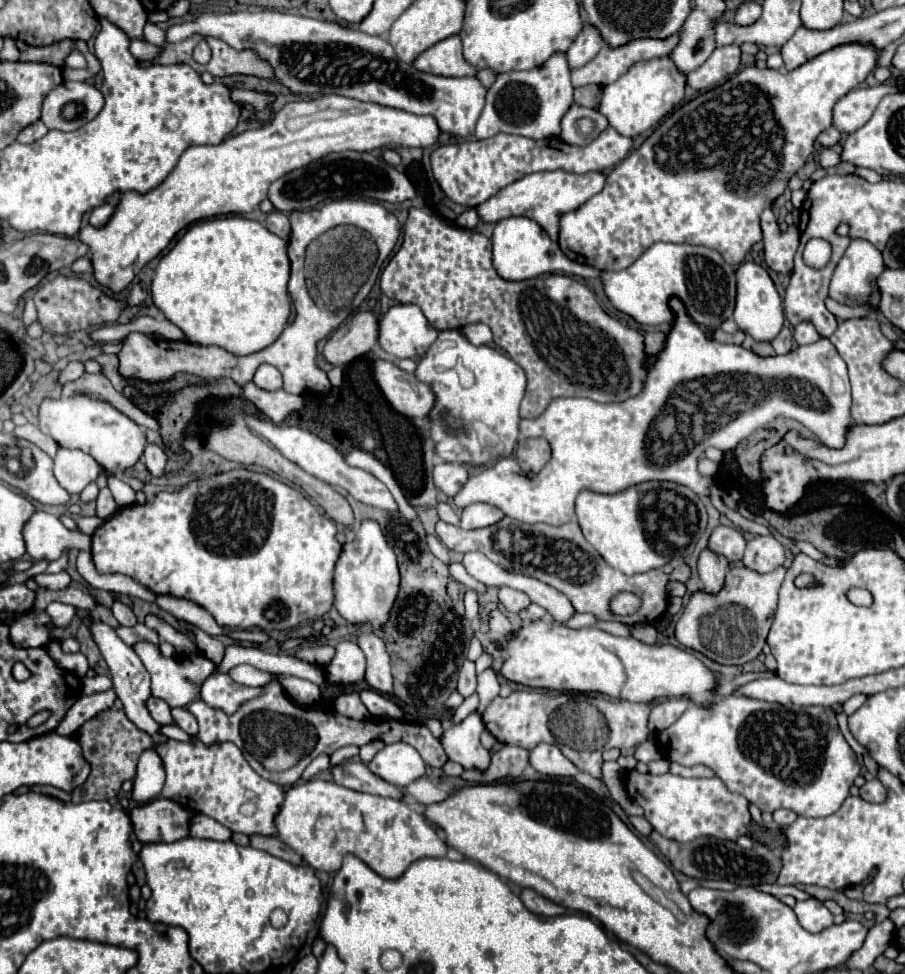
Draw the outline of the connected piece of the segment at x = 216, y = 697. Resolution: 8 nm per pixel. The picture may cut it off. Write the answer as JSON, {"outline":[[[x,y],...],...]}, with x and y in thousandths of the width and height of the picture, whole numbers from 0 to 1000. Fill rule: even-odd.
{"outline":[[[234,691],[223,703],[221,718],[228,724],[232,724],[236,728],[243,728],[243,730],[248,730],[252,734],[261,732],[261,728],[265,728],[265,724],[270,720],[283,718],[292,709],[292,705],[272,705],[272,703],[263,703],[263,701],[256,703],[252,699],[254,695],[248,695],[248,693],[250,691]],[[243,724],[250,724],[250,726],[243,726]]]}

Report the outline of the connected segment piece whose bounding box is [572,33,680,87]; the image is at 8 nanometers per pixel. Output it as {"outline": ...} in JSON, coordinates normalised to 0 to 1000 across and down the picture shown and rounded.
{"outline":[[[745,34],[736,40],[703,40],[694,42],[694,46],[685,46],[681,50],[667,46],[661,56],[645,69],[632,71],[632,87],[645,89],[645,87],[674,87],[685,77],[690,77],[701,65],[716,63],[723,59],[740,56],[743,50],[749,46],[751,34]]]}

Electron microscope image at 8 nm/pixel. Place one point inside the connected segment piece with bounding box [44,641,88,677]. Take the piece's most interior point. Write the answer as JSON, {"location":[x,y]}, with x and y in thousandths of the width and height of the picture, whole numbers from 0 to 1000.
{"location":[84,681]}

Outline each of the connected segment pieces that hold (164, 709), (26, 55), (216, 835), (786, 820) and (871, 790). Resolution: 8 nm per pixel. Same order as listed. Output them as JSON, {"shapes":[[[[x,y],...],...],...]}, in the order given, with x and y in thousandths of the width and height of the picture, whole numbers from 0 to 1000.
{"shapes":[[[[166,714],[164,720],[161,720],[161,728],[164,728],[164,732],[168,734],[168,738],[170,738],[172,742],[177,742],[177,744],[186,744],[186,742],[190,742],[188,726],[186,726],[183,720],[172,718],[172,716]]],[[[77,40],[51,46],[51,48],[29,48],[22,54],[22,63],[42,63],[42,65],[57,65],[69,69],[71,61],[82,52],[82,46]]],[[[217,835],[217,837],[212,837],[212,843],[210,843],[210,857],[223,859],[223,861],[236,861],[236,863],[252,863],[256,855],[254,855],[254,851],[250,851],[234,839]]],[[[857,831],[855,835],[855,843],[862,847],[862,849],[871,849],[882,837],[877,835],[877,833],[873,833],[873,831]]],[[[964,800],[950,808],[950,818],[959,824],[975,824],[979,820],[979,810],[970,800]]]]}

